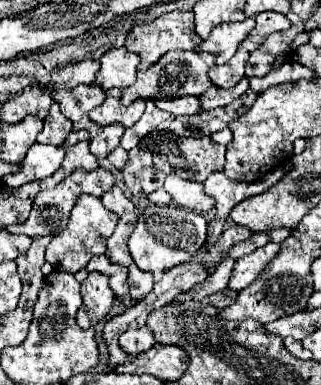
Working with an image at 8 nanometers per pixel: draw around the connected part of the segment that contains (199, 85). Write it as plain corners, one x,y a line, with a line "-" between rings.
172,51
166,53
156,65
152,65
148,71
138,73
138,81
122,91
122,103
130,105
138,97
150,97
150,99
174,99
182,95
202,95
212,87
212,81
208,81
208,71
216,67
216,61
210,53
200,51

